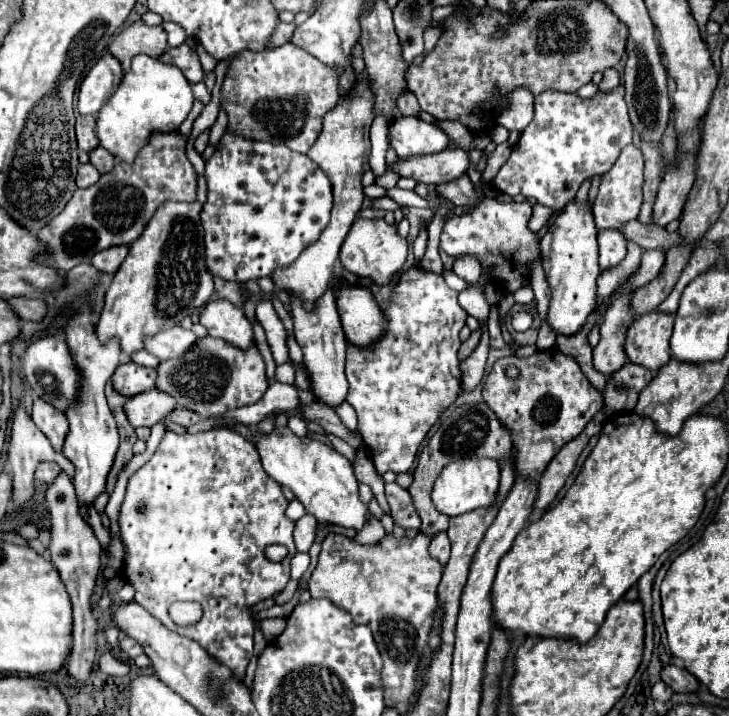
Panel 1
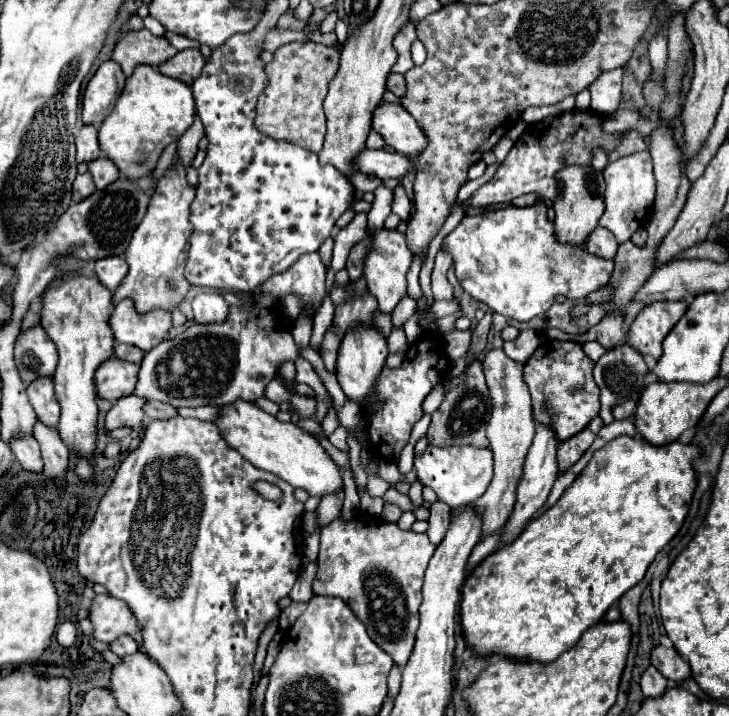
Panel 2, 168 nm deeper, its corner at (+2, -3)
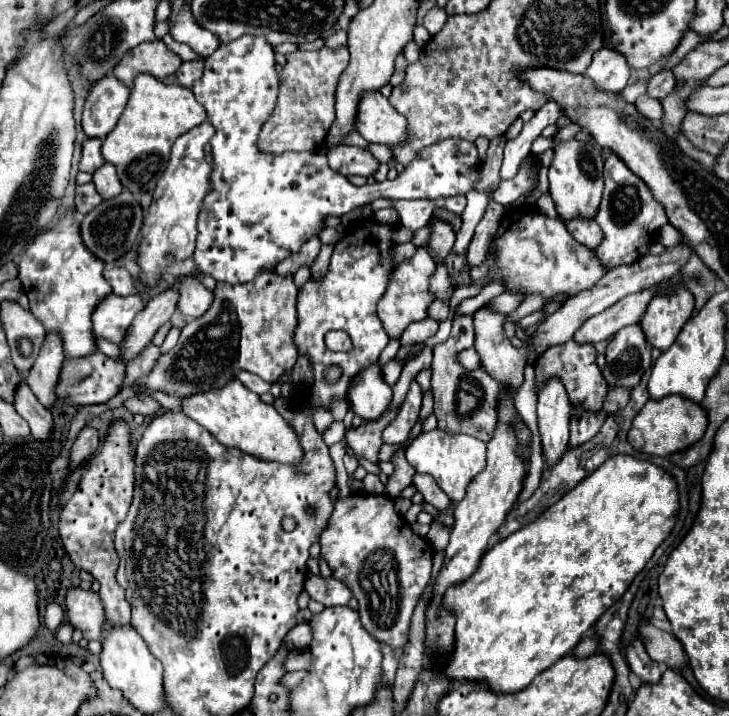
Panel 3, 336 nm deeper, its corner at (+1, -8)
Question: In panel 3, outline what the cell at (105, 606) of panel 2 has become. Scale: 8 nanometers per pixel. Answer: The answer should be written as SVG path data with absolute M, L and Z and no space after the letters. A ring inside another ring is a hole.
M71 588L65 596L65 610L71 626L81 630L87 640L101 640L101 624L105 622L105 612L101 598L95 592Z

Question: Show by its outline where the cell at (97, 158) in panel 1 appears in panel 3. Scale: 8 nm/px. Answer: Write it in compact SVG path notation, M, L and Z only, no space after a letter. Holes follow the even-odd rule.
M105 164L101 166L95 174L93 174L93 184L97 186L97 192L105 198L105 200L111 200L113 196L119 196L123 186L117 178L117 172L113 168L113 164Z

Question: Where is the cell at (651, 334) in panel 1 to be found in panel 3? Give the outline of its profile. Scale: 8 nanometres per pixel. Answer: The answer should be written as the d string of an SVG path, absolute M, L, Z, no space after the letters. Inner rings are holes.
M677 286L671 294L655 294L641 318L649 344L661 352L667 350L675 342L683 324L691 318L693 306L695 298L687 288Z

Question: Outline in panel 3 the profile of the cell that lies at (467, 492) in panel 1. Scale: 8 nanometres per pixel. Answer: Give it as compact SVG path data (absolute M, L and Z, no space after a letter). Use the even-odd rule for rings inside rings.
M429 430L429 432L421 432L405 450L405 456L409 460L409 464L415 466L417 472L421 474L431 474L439 488L455 502L463 500L465 496L465 488L469 486L469 480L473 480L473 476L477 472L481 472L481 468L485 468L485 450L487 444L483 440L477 440L473 436L467 434L451 434L445 430Z

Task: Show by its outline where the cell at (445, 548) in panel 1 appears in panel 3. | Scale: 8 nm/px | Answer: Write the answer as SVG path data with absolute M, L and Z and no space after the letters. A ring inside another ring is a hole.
M417 474L415 480L413 480L413 484L423 494L425 502L431 502L437 510L445 510L449 506L449 498L441 492L441 488L433 480L433 476L429 476L429 474Z

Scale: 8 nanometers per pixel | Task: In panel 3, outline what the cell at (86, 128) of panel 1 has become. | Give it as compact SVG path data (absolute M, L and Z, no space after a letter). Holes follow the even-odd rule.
M87 138L83 142L83 156L81 156L81 162L79 162L79 170L93 174L103 164L105 164L105 160L101 156L101 140Z

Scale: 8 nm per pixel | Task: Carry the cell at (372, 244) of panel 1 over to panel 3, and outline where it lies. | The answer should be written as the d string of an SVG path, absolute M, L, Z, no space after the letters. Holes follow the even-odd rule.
M419 248L411 260L401 262L395 268L395 272L391 274L389 288L387 288L385 296L379 300L379 308L377 308L377 314L383 322L383 328L389 334L389 338L399 338L411 322L427 318L427 308L435 302L435 296L429 292L429 278L433 276L435 268L437 268L437 264L431 258L431 254L425 248Z

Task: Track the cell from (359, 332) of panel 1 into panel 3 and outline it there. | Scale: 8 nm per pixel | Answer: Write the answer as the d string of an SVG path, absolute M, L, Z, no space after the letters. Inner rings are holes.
M373 364L373 368L365 368L361 376L353 382L353 388L349 390L349 404L357 416L363 420L379 420L389 404L391 404L393 392L381 378L379 364Z

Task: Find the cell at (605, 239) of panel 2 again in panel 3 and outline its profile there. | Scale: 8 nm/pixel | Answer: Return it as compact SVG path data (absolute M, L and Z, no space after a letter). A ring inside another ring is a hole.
M579 216L573 220L563 220L563 224L569 230L569 234L587 248L597 248L597 244L601 242L601 228L597 228L597 222L589 218Z

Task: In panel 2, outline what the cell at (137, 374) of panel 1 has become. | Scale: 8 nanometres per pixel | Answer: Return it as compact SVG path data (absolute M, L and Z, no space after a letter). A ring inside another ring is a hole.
M112 357L100 371L96 371L96 389L98 395L108 401L118 401L120 397L132 395L138 379L138 365Z

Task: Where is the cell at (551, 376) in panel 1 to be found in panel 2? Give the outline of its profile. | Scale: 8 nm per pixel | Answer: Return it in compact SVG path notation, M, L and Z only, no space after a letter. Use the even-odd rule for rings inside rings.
M544 341L524 365L524 383L532 395L534 421L550 425L562 443L580 433L600 411L600 389L592 377L594 363L584 355L582 345L574 341Z

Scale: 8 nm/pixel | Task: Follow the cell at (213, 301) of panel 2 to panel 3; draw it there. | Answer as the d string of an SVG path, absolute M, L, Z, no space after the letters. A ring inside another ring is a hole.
M181 276L175 280L179 300L177 310L189 318L199 318L209 310L209 304L213 302L213 292L207 290L199 280L193 276Z

